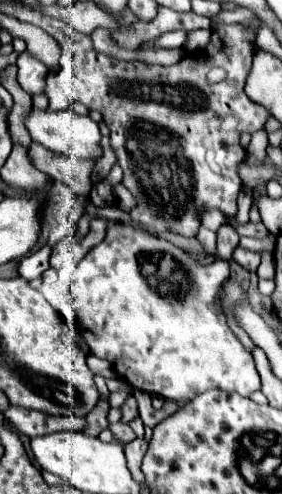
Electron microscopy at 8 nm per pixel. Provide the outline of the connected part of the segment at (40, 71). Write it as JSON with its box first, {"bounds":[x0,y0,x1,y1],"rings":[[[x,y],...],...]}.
{"bounds":[18,51,50,95],"rings":[[[28,51],[18,55],[18,83],[26,89],[28,95],[44,93],[44,81],[48,71],[50,69]]]}

